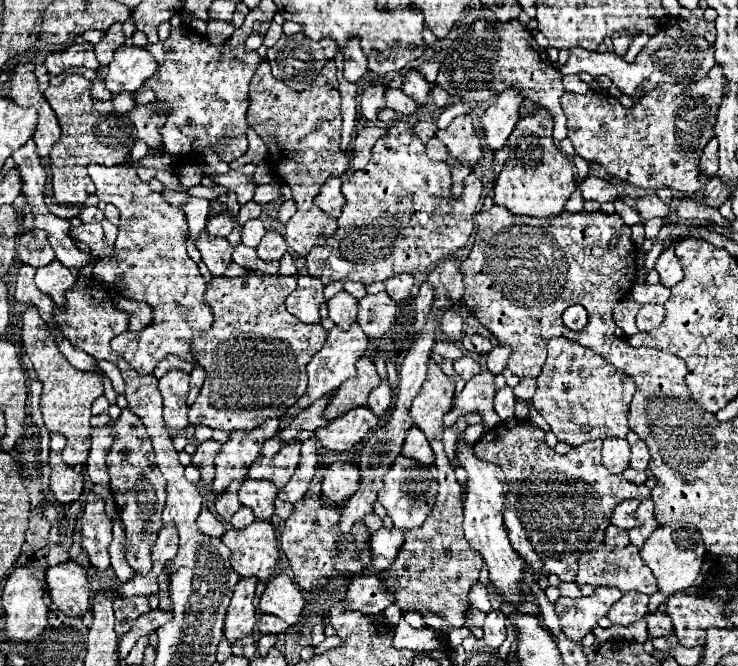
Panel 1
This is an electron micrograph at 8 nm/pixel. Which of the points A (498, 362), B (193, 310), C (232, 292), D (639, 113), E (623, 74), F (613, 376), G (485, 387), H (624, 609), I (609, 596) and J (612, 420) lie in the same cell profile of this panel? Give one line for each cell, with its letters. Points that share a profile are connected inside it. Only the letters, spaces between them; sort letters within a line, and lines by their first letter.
A
B
C
D
E
F J
G
H
I

